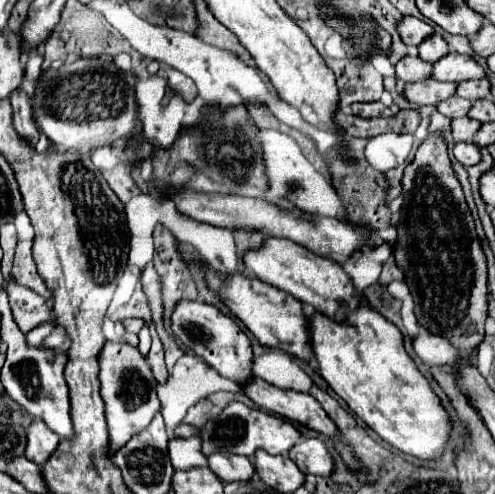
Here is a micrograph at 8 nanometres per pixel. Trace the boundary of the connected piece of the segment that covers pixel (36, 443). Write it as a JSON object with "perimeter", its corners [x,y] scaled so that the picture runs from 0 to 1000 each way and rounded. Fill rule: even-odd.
{"perimeter":[[[65,854],[57,866],[53,927],[85,943],[85,935],[93,935],[93,927],[101,927],[101,919],[113,911],[117,895],[121,887],[105,870],[93,870],[89,854]]]}

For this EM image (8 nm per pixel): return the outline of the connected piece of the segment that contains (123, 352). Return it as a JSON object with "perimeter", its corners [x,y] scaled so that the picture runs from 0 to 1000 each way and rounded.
{"perimeter":[[[214,692],[202,721],[202,781],[206,781],[206,810],[214,818],[214,850],[222,874],[222,919],[251,903],[271,879],[303,858],[311,838],[323,830],[323,814],[315,802],[315,765],[307,745],[299,741],[295,725],[259,696],[230,696]]]}

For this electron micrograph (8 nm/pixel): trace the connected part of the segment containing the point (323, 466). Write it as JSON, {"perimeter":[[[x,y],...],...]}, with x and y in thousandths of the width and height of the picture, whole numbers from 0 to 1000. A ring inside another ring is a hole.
{"perimeter":[[[626,887],[626,891],[602,895],[598,903],[586,907],[582,927],[590,935],[598,935],[598,943],[614,960],[634,960],[634,964],[663,968],[671,947],[675,947],[659,899],[651,891],[642,891],[642,887]]]}

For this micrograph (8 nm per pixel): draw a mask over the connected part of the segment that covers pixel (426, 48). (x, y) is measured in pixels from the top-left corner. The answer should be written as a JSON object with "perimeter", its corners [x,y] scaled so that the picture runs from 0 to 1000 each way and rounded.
{"perimeter":[[[873,69],[869,77],[861,77],[848,93],[844,93],[844,113],[861,126],[885,126],[889,117],[897,117],[905,105],[905,89],[889,69]]]}

